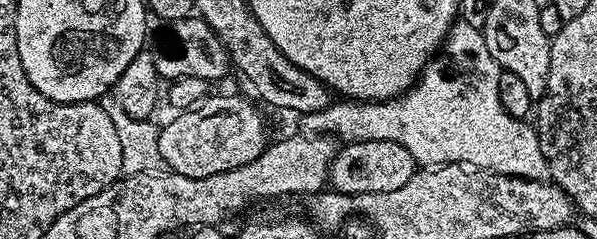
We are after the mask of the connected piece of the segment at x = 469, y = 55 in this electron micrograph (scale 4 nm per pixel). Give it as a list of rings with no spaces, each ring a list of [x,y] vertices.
[[[458,18],[450,27],[440,52],[430,59],[417,82],[403,95],[388,101],[331,101],[315,113],[300,116],[300,130],[311,135],[328,135],[341,141],[395,141],[411,153],[419,165],[470,163],[485,171],[514,175],[520,179],[549,179],[549,166],[539,149],[541,140],[526,120],[516,119],[499,101],[500,65],[487,49],[484,30]]]

